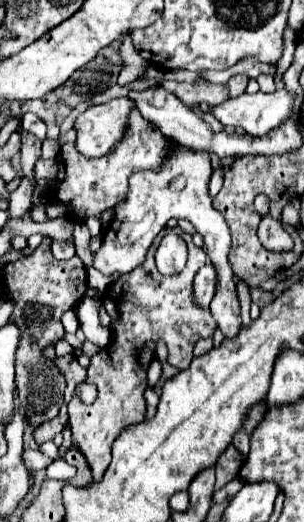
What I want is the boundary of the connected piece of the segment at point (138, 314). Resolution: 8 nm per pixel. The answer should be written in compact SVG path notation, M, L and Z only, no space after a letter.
M181 233L181 237L185 239L187 247L189 247L189 261L185 265L185 269L179 275L171 275L165 277L157 271L155 267L155 249L159 245L159 237L153 241L147 259L135 267L131 273L121 275L107 291L105 291L105 309L111 315L111 341L107 347L103 347L97 355L91 357L91 365L87 367L87 383L97 387L97 399L91 405L85 405L77 395L73 395L73 399L69 401L69 423L73 429L73 445L81 449L81 453L85 455L91 471L93 471L93 481L99 481L105 473L105 469L109 467L109 459L111 459L111 445L117 439L117 435L131 423L139 423L145 419L145 399L143 399L143 391L147 387L147 369L149 363L155 359L155 343L159 339L165 341L167 351L169 351L169 363L173 363L177 369L187 369L191 359L193 359L193 347L197 343L197 339L209 337L213 335L215 329L215 319L211 315L209 309L201 309L193 303L191 299L191 287L193 287L193 277L199 271L201 265L205 265L207 255L203 249L195 247L191 243L191 235Z

